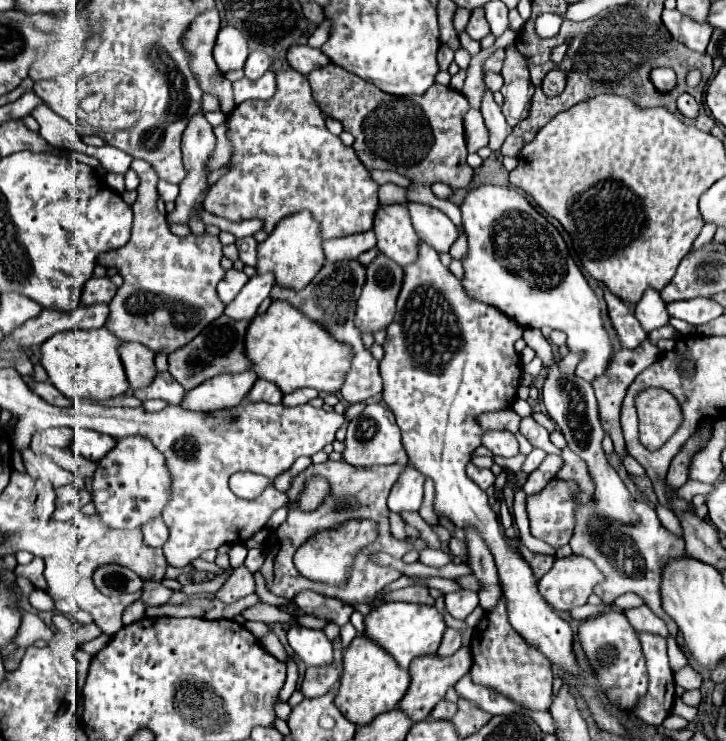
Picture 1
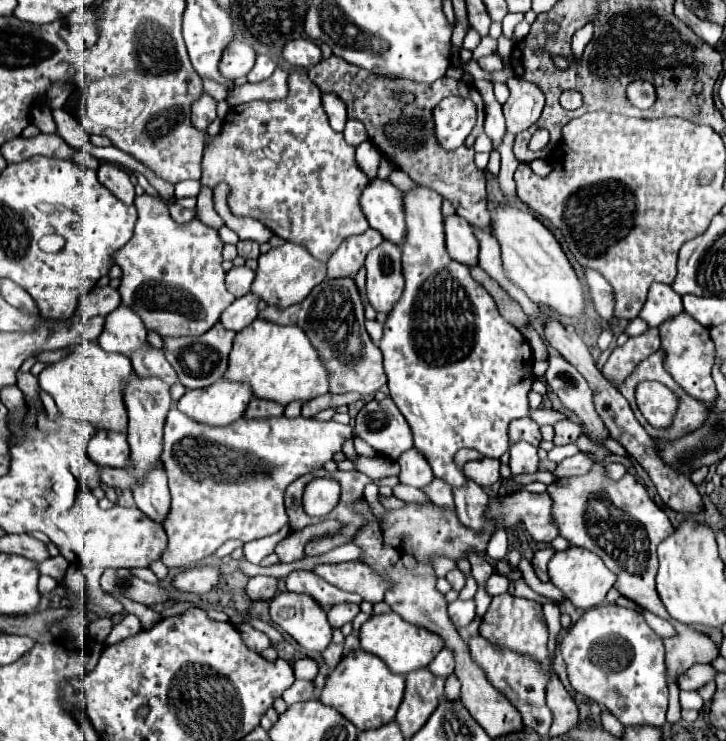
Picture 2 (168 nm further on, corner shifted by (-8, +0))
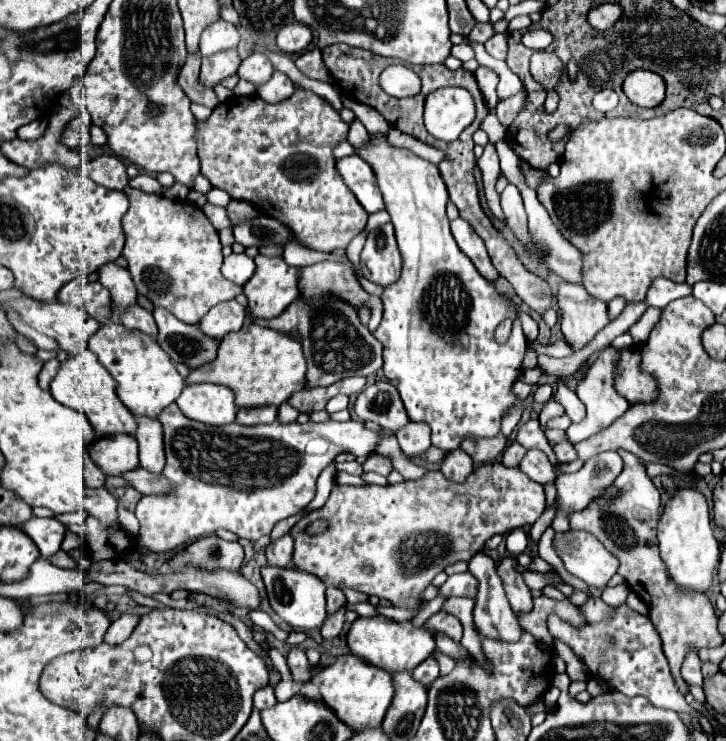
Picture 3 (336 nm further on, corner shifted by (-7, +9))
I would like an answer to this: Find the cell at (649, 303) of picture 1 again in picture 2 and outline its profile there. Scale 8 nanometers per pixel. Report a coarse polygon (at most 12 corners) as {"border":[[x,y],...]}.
{"border":[[654,282],[640,318],[660,326],[684,310],[680,294]]}

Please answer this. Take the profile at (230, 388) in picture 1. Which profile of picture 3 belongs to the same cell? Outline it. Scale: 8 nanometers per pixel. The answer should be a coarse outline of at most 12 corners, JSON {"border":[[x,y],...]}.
{"border":[[217,383],[185,385],[177,405],[189,419],[233,423],[233,391]]}

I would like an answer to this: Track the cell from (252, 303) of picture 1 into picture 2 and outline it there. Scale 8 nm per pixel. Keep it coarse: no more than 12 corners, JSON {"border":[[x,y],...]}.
{"border":[[246,294],[230,304],[220,324],[240,332],[256,316],[256,294]]}

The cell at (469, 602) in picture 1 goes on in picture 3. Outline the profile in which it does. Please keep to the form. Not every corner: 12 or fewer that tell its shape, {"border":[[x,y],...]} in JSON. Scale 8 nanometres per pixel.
{"border":[[447,611],[431,615],[425,627],[461,641],[461,621]]}

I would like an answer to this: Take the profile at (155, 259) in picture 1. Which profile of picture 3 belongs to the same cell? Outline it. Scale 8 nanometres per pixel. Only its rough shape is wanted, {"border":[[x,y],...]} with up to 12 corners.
{"border":[[125,189],[137,293],[199,323],[243,293],[205,213]]}

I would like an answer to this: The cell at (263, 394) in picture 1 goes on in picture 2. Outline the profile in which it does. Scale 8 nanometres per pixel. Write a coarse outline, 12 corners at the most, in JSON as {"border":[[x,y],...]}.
{"border":[[252,400],[244,418],[274,418],[284,406],[270,400]]}

